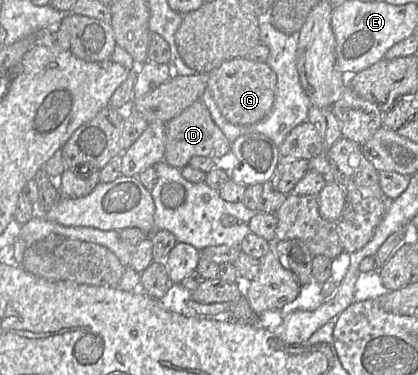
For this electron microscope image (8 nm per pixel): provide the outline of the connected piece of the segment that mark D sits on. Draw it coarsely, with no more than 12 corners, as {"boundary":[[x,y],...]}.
{"boundary":[[197,100],[166,122],[164,161],[220,159],[231,143]]}

